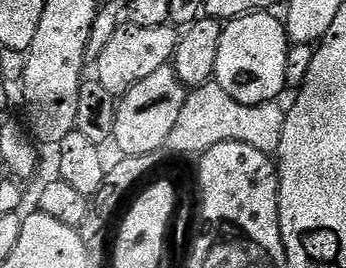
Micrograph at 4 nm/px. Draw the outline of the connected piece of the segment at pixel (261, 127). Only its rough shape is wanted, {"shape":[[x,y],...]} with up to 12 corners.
{"shape":[[210,82],[186,95],[168,151],[243,142],[276,154],[286,109],[235,102]]}

